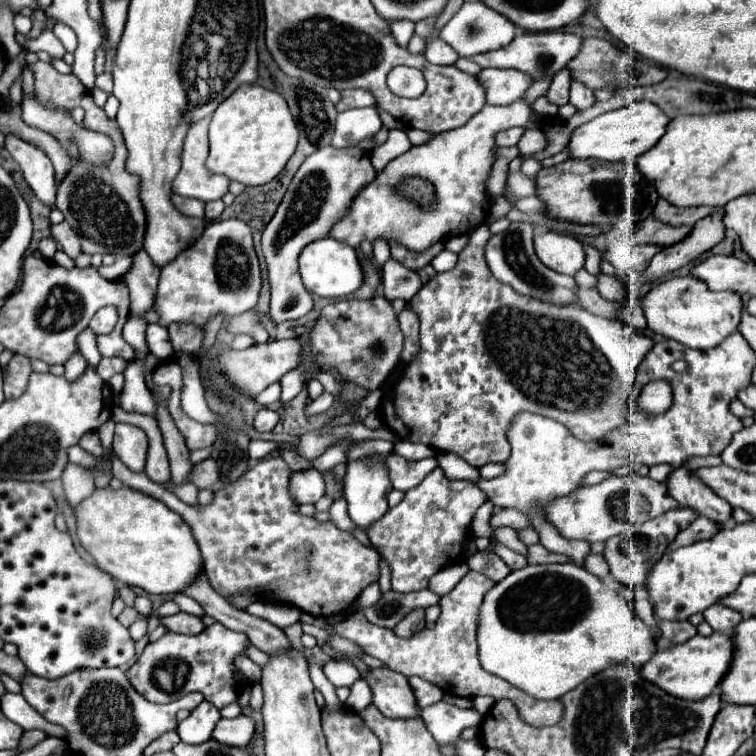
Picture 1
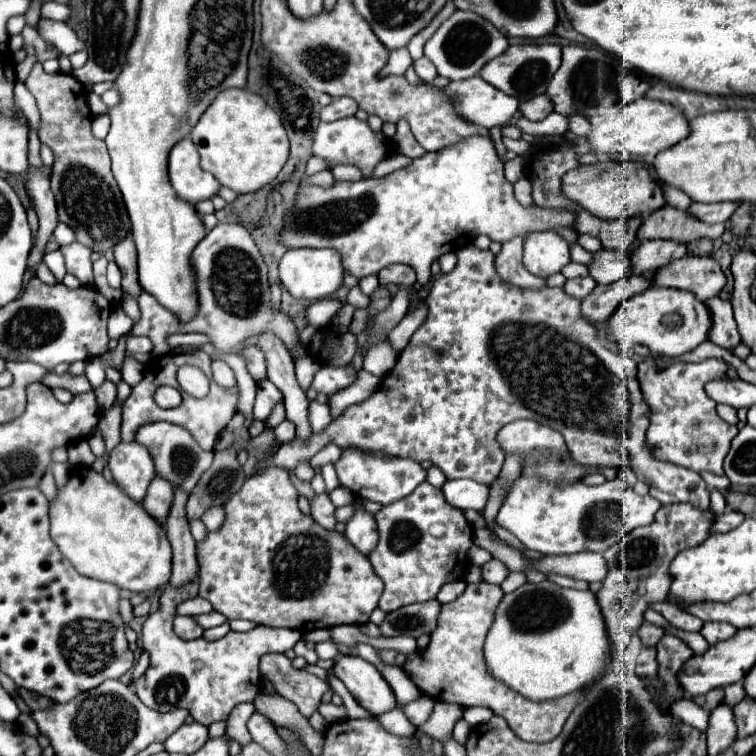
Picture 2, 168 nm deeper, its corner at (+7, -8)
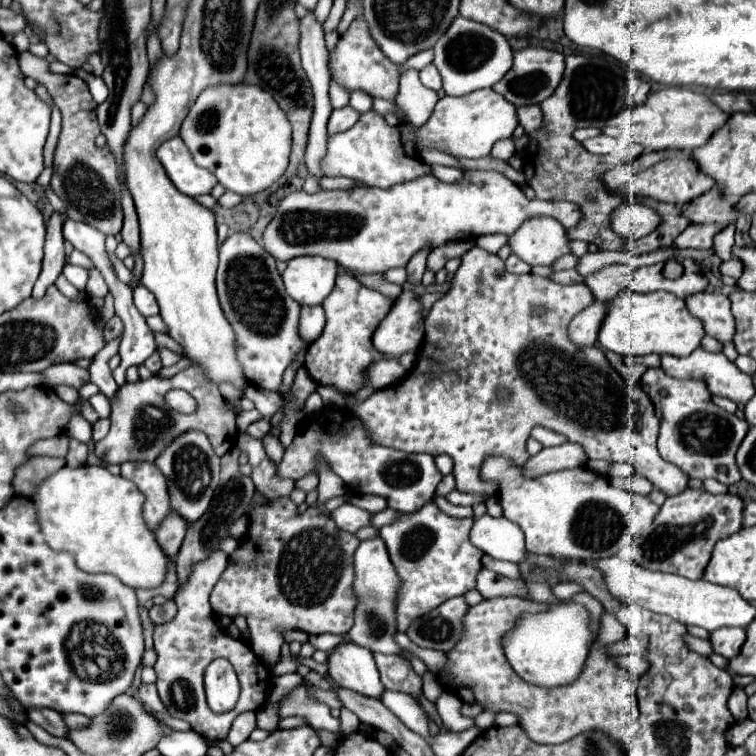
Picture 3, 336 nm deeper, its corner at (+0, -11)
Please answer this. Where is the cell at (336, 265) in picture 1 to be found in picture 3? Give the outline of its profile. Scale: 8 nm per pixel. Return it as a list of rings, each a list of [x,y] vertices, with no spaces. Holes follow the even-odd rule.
[[[294,257],[282,273],[288,295],[300,305],[320,305],[334,287],[338,263],[324,257]]]

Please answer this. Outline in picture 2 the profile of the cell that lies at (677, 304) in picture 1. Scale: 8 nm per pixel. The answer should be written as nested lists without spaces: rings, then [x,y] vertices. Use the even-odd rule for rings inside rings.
[[[651,286],[647,292],[627,298],[617,308],[617,312],[611,316],[611,336],[625,348],[647,344],[655,356],[683,356],[707,340],[711,324],[711,312],[707,310],[707,304],[691,296],[691,292]]]

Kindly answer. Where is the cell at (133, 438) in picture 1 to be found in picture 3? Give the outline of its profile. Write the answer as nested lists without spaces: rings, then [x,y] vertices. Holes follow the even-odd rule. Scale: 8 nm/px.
[[[128,461],[122,463],[122,477],[136,483],[136,487],[146,495],[144,503],[144,519],[150,531],[162,523],[164,517],[170,513],[170,499],[168,499],[168,485],[164,475],[158,471],[154,463],[144,461]]]

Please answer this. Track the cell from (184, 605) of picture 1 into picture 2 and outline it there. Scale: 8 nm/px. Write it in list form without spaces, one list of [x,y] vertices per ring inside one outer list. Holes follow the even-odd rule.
[[[211,612],[211,614],[199,614],[199,616],[193,616],[193,620],[201,626],[201,628],[213,628],[213,626],[219,626],[223,622],[227,622],[227,618],[219,612]]]

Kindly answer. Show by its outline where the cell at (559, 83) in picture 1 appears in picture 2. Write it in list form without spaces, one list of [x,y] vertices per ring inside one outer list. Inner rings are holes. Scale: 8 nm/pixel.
[[[541,94],[541,96],[535,96],[533,100],[523,102],[519,108],[521,108],[523,116],[529,120],[543,120],[545,116],[549,116],[553,112],[553,102],[549,100],[547,94]]]

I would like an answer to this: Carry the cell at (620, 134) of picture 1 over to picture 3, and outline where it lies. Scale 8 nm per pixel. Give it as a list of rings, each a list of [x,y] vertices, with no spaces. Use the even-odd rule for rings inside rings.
[[[668,87],[658,93],[652,93],[646,103],[632,109],[630,137],[632,141],[646,147],[646,151],[660,149],[696,149],[704,145],[716,129],[720,129],[730,119],[706,93],[696,93],[690,89]]]

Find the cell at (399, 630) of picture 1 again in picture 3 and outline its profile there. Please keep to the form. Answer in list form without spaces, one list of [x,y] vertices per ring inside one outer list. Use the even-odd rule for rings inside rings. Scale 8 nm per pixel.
[[[374,653],[374,659],[376,659],[378,671],[380,671],[382,685],[386,689],[416,695],[425,711],[434,719],[434,722],[437,725],[442,725],[435,704],[424,697],[422,679],[420,679],[420,675],[414,673],[408,659],[402,659],[402,657],[396,657],[396,655],[382,655],[382,653]]]

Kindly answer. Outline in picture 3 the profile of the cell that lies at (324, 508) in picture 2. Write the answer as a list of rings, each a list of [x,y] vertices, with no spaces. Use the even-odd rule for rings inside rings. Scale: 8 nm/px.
[[[346,503],[346,505],[342,505],[340,509],[336,509],[332,513],[332,519],[336,521],[338,529],[348,531],[348,533],[356,533],[358,529],[370,525],[372,513],[368,513],[368,511],[360,509],[360,507],[354,507],[352,503]]]

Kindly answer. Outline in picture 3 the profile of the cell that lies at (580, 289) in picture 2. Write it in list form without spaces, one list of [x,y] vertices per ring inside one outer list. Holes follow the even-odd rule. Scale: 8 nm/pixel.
[[[574,269],[554,271],[554,273],[550,275],[550,279],[552,279],[554,283],[560,283],[560,285],[574,285],[574,283],[582,283],[582,281],[584,281],[584,277],[582,277],[578,271],[574,271]]]

